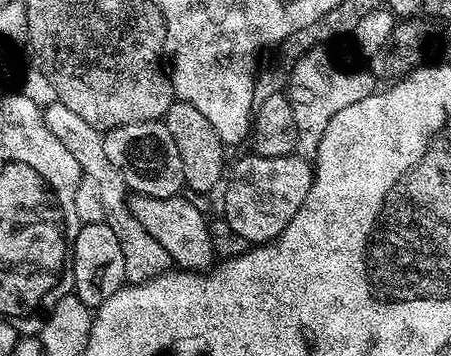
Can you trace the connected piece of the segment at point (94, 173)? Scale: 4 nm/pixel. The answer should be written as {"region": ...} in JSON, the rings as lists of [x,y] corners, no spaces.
{"region":[[[56,103],[49,105],[43,110],[47,130],[71,150],[71,155],[75,157],[75,162],[79,162],[81,171],[87,178],[92,178],[101,187],[103,210],[105,211],[104,223],[115,230],[115,238],[119,238],[119,246],[123,246],[123,266],[125,267],[125,278],[130,285],[142,284],[148,280],[154,280],[156,276],[163,276],[170,269],[172,260],[167,250],[155,242],[155,237],[151,235],[145,227],[139,226],[139,218],[129,208],[130,193],[125,186],[125,180],[111,166],[111,161],[107,158],[107,150],[103,150],[103,136],[97,129],[87,126],[79,114],[74,114],[72,110],[67,110],[67,106]]]}

